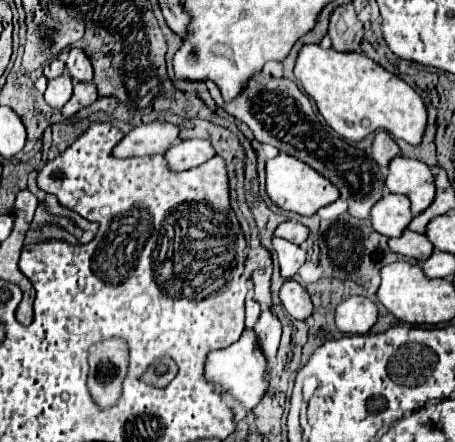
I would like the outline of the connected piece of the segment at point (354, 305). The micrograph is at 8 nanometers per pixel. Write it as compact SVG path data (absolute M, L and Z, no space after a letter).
M348 297L336 307L336 327L342 333L364 335L378 319L378 307L368 297Z

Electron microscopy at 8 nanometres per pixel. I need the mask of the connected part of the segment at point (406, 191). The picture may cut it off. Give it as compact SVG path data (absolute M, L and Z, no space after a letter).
M408 157L392 159L390 173L386 177L386 189L390 193L406 195L412 203L414 217L426 211L432 203L432 197L436 195L432 169L426 163Z

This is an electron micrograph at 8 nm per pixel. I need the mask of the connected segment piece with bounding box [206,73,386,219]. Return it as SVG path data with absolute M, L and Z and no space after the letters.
M256 73L248 79L242 93L230 103L222 99L220 89L212 81L206 81L206 85L212 99L226 113L244 121L260 143L270 143L280 151L314 167L320 175L324 175L340 189L340 199L348 203L348 213L352 217L370 219L372 205L376 205L376 201L380 201L380 197L384 195L382 189L384 189L386 171L380 165L376 165L376 161L368 153L352 147L340 137L332 137L330 131L320 125L310 99L298 89L294 81L274 79L274 77L266 77L264 73Z

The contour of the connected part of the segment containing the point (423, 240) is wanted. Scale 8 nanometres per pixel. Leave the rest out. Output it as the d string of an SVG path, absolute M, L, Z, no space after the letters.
M406 229L400 237L396 239L390 239L388 241L390 249L400 253L400 255L406 255L410 259L428 259L432 253L434 253L434 245L428 241L426 235L420 235L420 233L414 233L410 229Z

